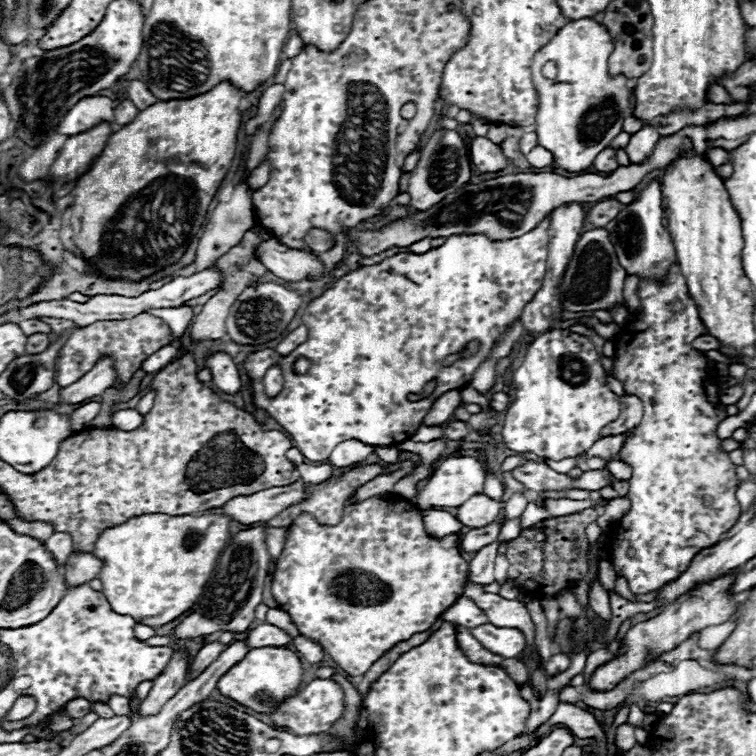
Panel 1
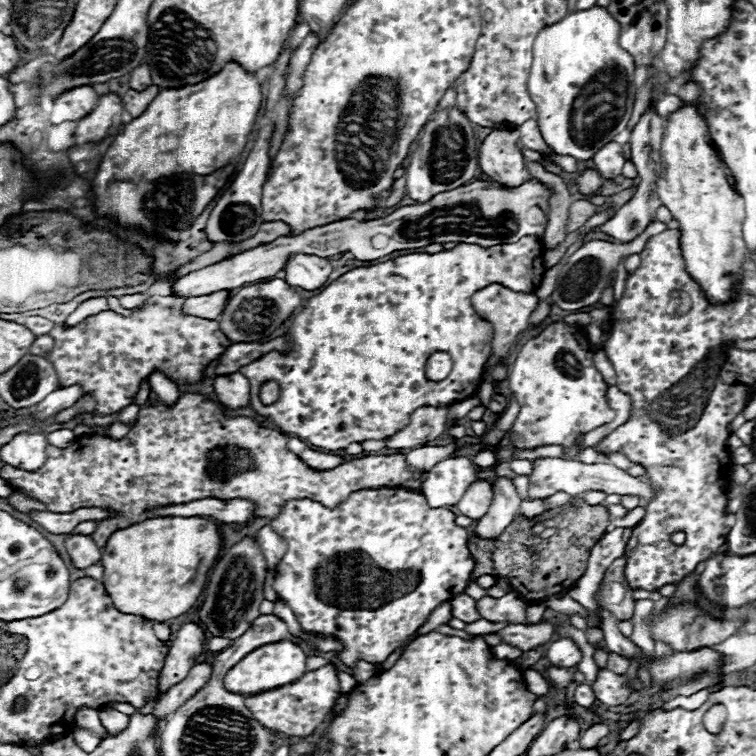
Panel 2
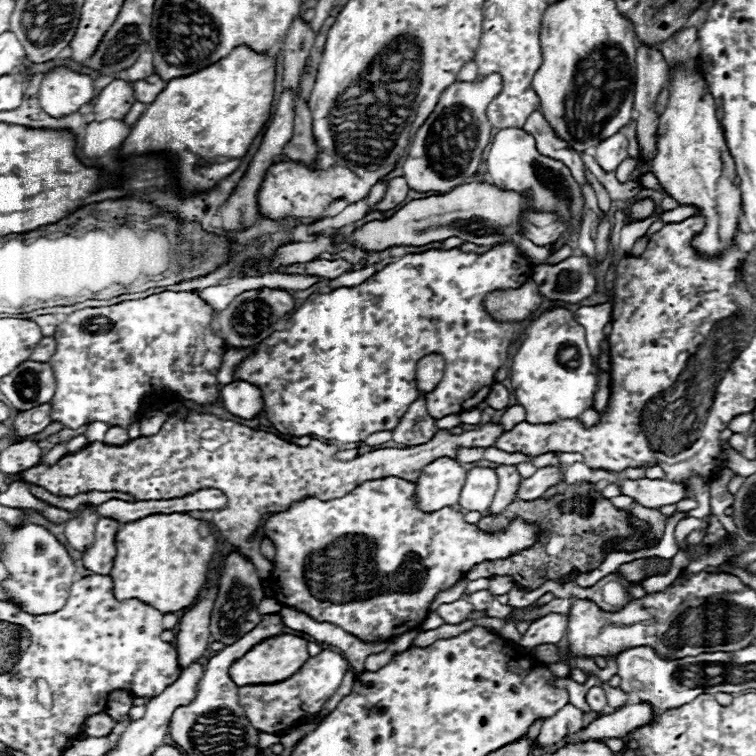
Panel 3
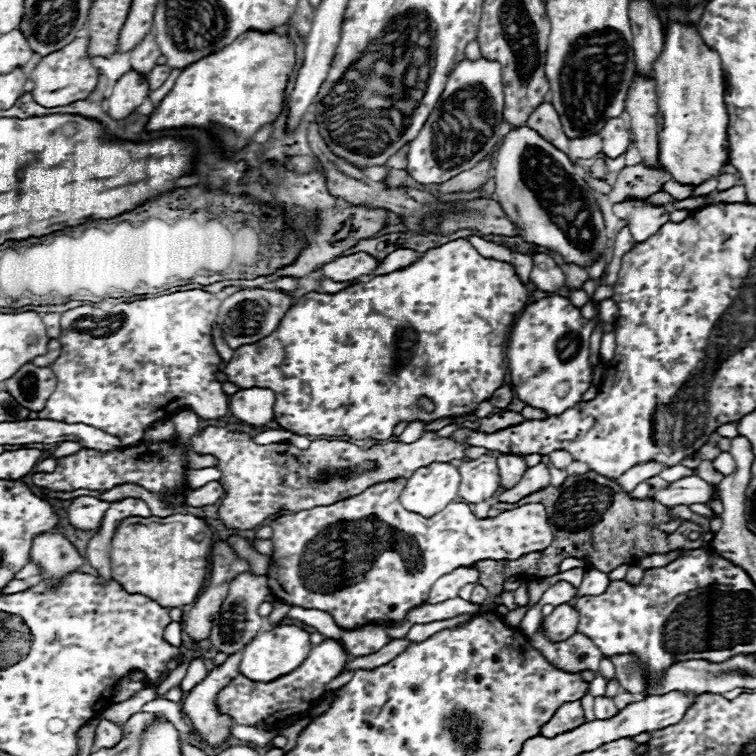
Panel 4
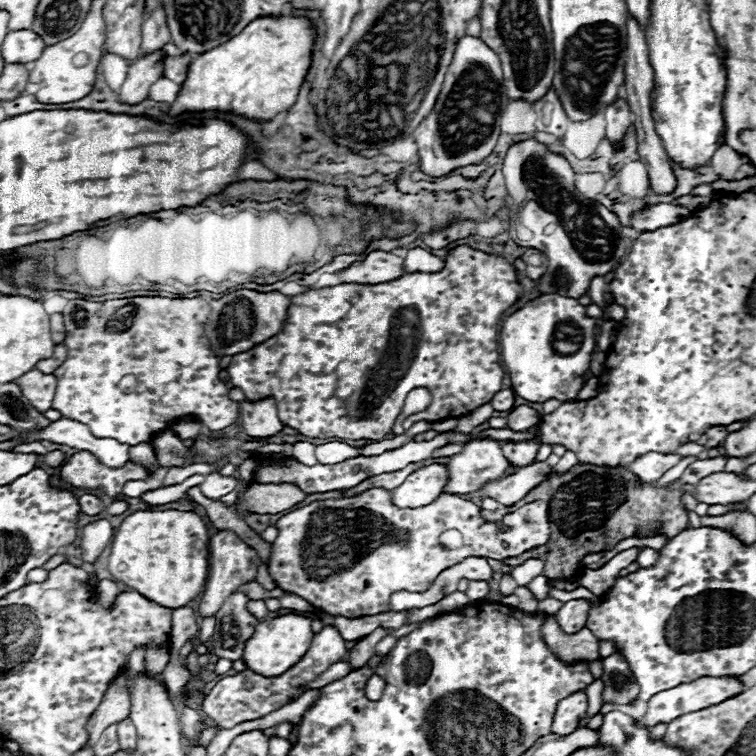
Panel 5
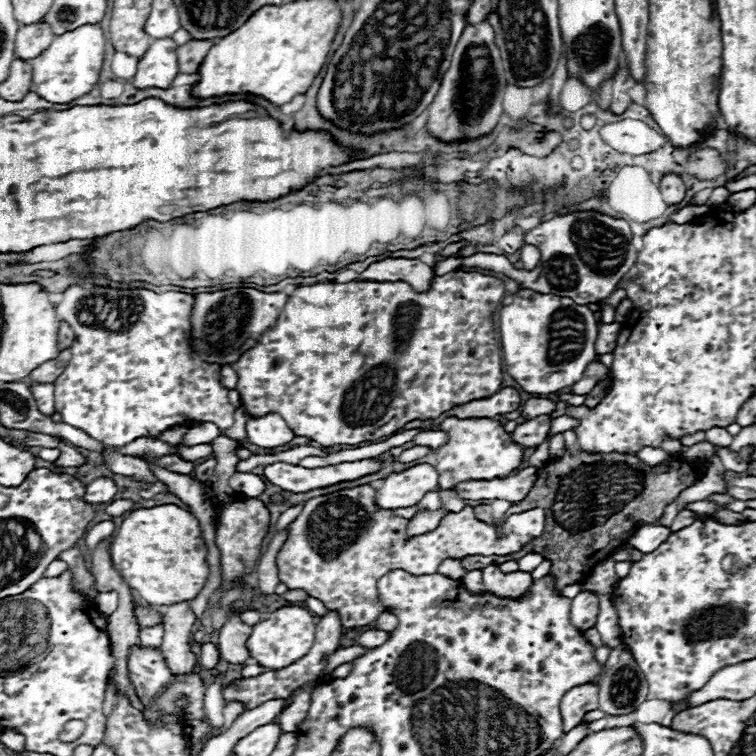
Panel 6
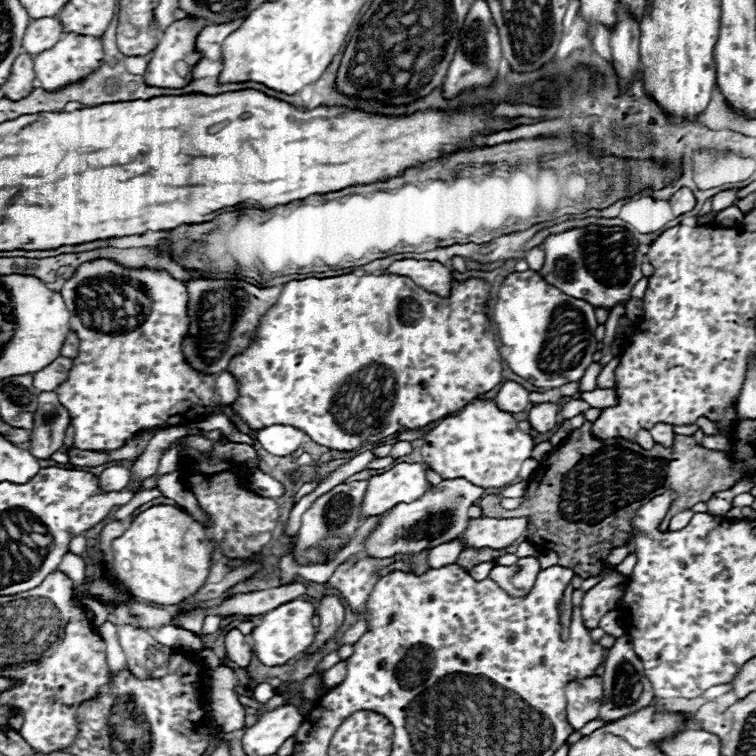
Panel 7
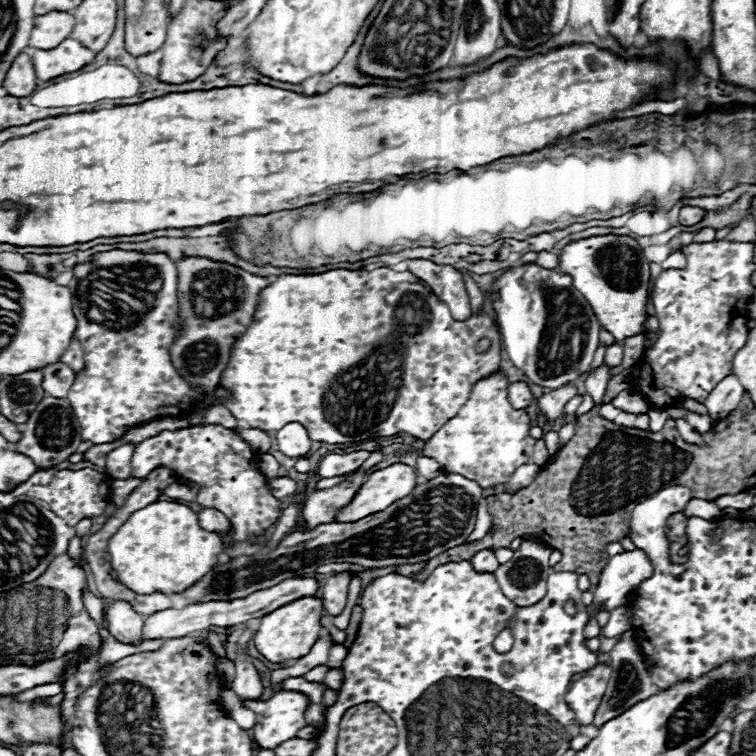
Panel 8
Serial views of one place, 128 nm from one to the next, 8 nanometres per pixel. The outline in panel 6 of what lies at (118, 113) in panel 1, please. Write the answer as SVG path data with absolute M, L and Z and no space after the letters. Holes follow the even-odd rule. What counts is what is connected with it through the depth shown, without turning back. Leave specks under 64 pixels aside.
M188 40L184 46L178 48L178 64L180 64L180 74L186 72L194 72L200 68L200 64L204 62L208 50L218 42L216 40Z

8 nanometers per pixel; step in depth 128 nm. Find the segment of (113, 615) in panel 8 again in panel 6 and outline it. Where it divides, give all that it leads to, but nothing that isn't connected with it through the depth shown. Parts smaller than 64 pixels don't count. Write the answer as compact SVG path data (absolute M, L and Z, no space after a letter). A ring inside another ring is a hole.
M132 646L128 654L128 678L132 680L136 694L144 704L150 704L160 688L164 688L172 678L160 648Z

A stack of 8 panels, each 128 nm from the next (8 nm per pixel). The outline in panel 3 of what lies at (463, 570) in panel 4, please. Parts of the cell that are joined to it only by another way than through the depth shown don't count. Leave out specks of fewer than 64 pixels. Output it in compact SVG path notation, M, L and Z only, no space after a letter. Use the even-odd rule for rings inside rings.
M460 578L460 582L456 582L456 586L450 586L448 590L440 590L440 594L436 594L436 598L432 600L432 610L436 610L444 602L454 602L456 598L460 598L466 584L468 584L468 578Z

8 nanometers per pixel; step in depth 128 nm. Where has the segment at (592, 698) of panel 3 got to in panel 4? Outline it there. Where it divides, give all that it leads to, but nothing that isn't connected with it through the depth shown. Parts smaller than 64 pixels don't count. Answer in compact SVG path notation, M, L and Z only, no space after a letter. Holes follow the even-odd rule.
M596 698L594 700L594 712L602 712L602 716L616 716L618 708L614 706L614 702L610 698Z

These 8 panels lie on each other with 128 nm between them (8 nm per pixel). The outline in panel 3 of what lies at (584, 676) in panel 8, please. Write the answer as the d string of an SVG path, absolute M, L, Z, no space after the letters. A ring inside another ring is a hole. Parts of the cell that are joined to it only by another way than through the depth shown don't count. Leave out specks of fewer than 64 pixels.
M568 704L562 710L558 710L552 718L546 718L542 728L540 728L540 736L538 742L542 746L550 746L556 744L558 740L562 740L568 734L574 734L576 730L580 730L584 726L584 712L578 710L576 706Z

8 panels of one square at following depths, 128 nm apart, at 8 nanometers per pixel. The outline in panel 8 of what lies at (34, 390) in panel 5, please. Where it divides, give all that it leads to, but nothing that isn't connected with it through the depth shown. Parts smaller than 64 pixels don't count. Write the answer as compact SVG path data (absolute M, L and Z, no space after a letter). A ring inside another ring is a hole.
M44 398L22 426L22 438L16 444L16 450L28 456L40 470L50 470L52 466L66 462L78 450L80 442L80 422L74 416L70 402L64 398Z

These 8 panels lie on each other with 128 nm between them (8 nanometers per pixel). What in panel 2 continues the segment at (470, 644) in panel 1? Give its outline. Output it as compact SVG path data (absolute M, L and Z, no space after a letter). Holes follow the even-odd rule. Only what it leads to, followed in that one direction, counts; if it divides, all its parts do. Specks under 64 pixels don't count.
M504 642L498 644L498 646L492 646L492 652L494 652L496 658L508 658L508 660L516 660L524 654L520 648L516 648L512 644L504 644Z

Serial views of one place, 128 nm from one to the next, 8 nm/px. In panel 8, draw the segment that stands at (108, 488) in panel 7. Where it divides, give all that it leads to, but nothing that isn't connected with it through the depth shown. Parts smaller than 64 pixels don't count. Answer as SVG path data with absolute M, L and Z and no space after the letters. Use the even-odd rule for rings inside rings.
M122 444L112 452L108 452L106 466L116 480L126 480L132 476L132 466L130 466L132 454L134 454L134 444Z

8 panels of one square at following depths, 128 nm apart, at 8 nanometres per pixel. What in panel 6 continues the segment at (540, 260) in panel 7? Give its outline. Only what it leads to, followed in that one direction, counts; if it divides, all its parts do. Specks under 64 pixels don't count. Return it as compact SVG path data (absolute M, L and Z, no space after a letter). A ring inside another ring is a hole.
M532 244L520 248L520 260L524 262L524 270L532 270L540 262L540 250Z

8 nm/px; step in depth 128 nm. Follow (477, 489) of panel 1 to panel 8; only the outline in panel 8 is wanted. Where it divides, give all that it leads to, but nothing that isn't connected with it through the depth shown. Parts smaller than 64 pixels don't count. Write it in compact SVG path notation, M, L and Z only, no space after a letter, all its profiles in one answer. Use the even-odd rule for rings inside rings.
M392 464L372 472L352 502L336 512L338 522L358 522L370 514L386 510L394 500L400 500L416 486L416 472L406 464Z

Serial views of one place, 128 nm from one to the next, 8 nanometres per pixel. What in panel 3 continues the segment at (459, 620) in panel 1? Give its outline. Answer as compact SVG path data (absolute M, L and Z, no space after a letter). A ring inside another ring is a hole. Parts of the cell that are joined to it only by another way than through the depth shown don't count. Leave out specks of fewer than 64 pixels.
M459 599L440 606L440 608L436 610L436 614L438 614L444 622L448 622L448 624L458 624L458 622L466 620L472 611L473 607L468 601Z

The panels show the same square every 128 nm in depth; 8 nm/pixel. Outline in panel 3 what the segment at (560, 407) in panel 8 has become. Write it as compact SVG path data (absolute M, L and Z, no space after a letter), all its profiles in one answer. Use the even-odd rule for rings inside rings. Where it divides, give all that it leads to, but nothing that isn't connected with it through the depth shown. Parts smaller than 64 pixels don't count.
M498 466L496 468L496 476L498 476L498 490L494 494L490 512L492 514L500 514L510 502L516 500L516 490L520 486L520 474L516 470L516 466Z

